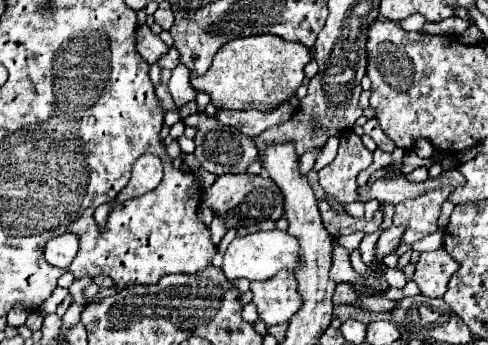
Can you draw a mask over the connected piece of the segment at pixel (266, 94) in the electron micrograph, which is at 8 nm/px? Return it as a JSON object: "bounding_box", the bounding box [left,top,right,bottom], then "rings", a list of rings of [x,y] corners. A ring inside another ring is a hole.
{"bounding_box":[192,34,312,112],"rings":[[[272,34],[238,38],[224,44],[204,74],[204,78],[192,78],[192,86],[198,92],[208,92],[216,108],[232,110],[262,110],[270,112],[280,104],[296,96],[296,90],[304,82],[304,66],[312,60],[312,50],[300,42],[288,42]]]}

